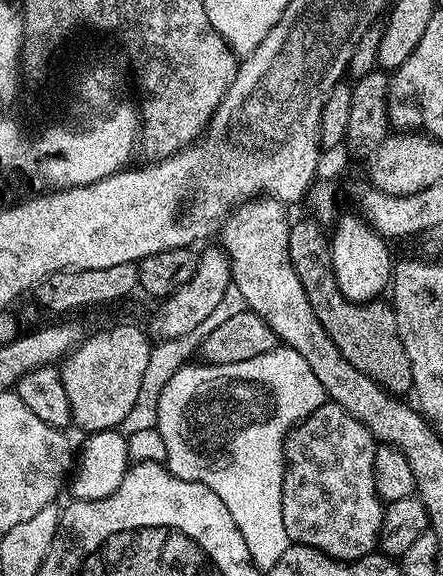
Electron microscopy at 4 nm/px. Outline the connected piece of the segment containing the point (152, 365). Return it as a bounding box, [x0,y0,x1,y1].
[120,282,246,436]

